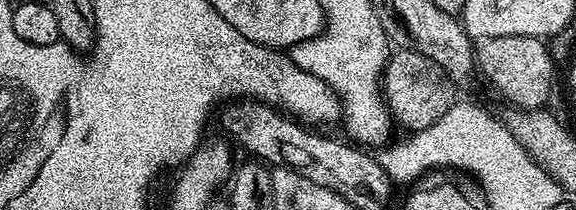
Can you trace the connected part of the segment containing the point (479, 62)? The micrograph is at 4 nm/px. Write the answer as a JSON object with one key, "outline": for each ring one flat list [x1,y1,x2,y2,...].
{"outline":[[508,35,484,40,475,51,475,67,483,78,517,109,541,109,553,91,555,64,546,40,522,35]]}

